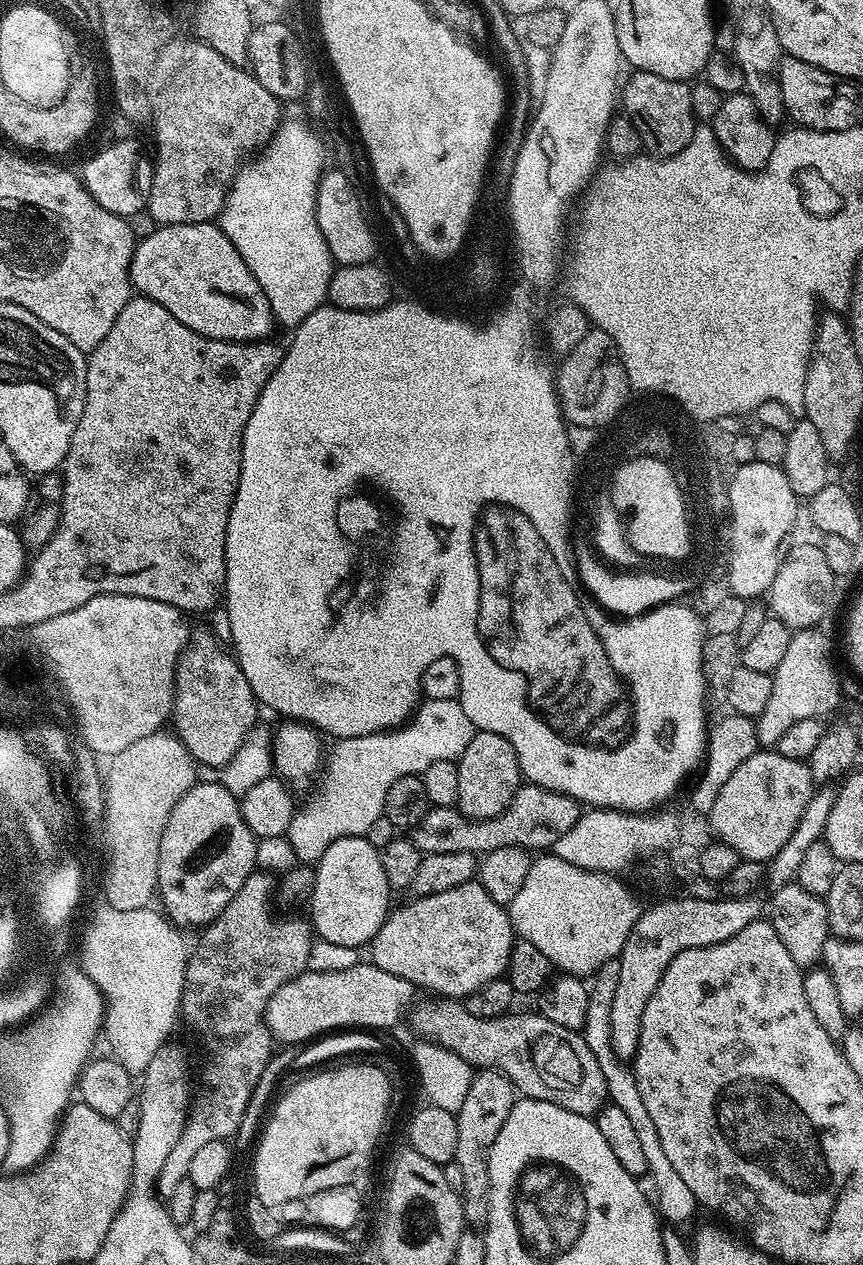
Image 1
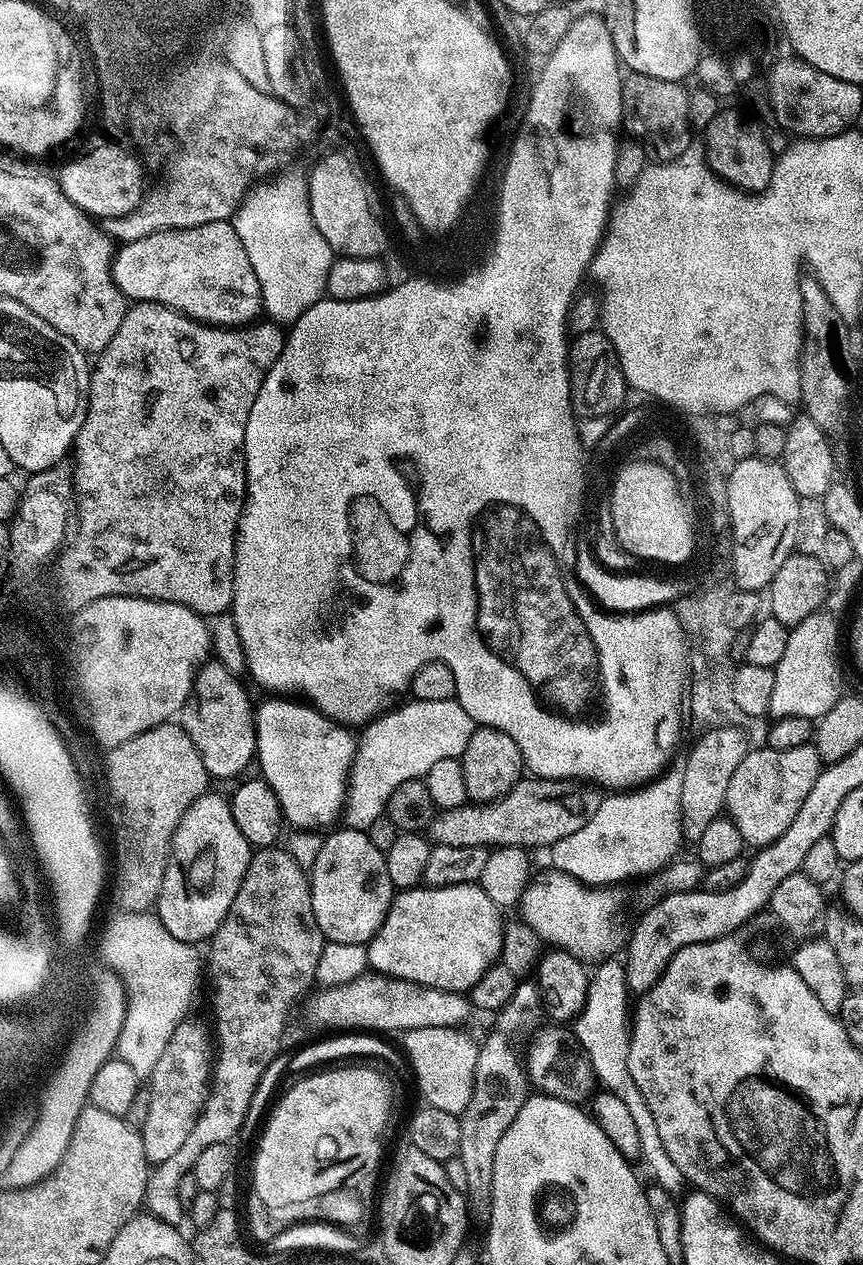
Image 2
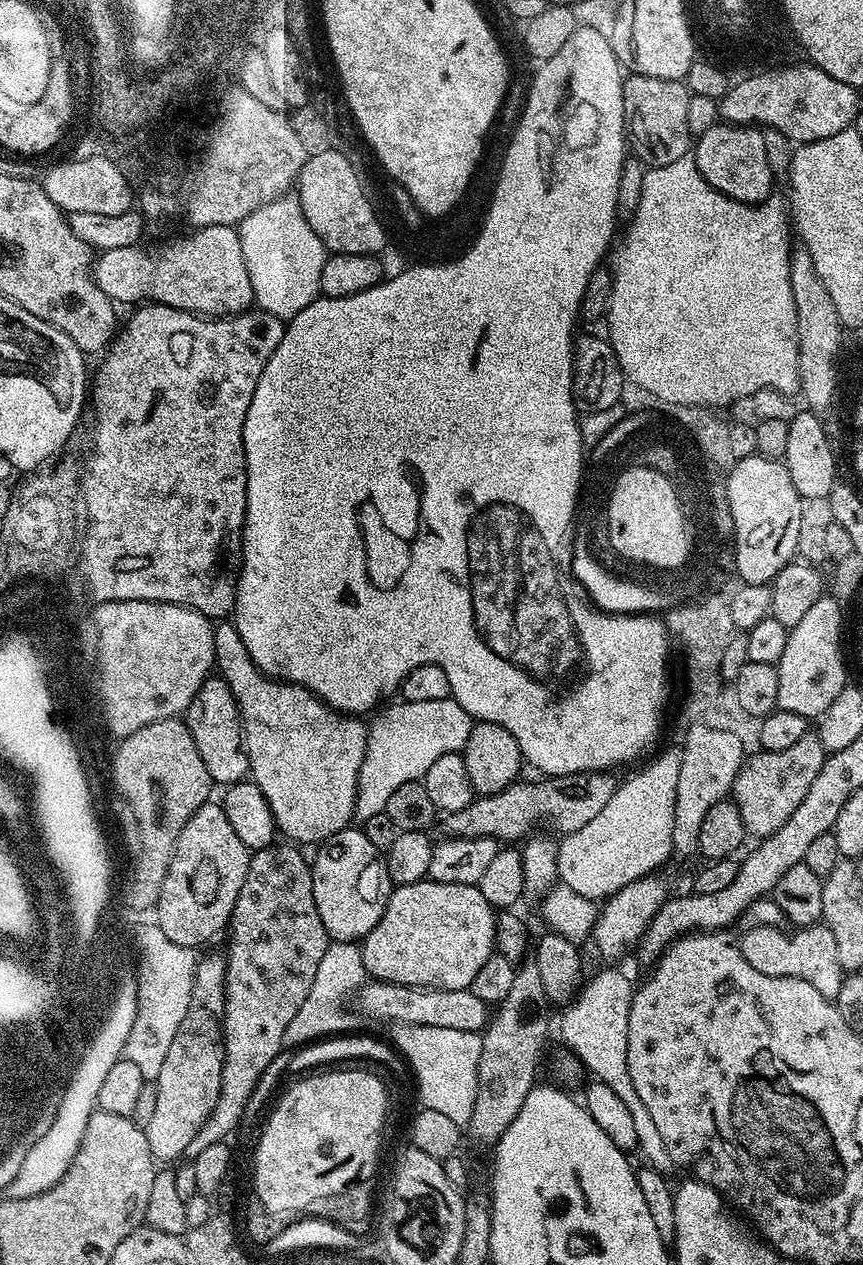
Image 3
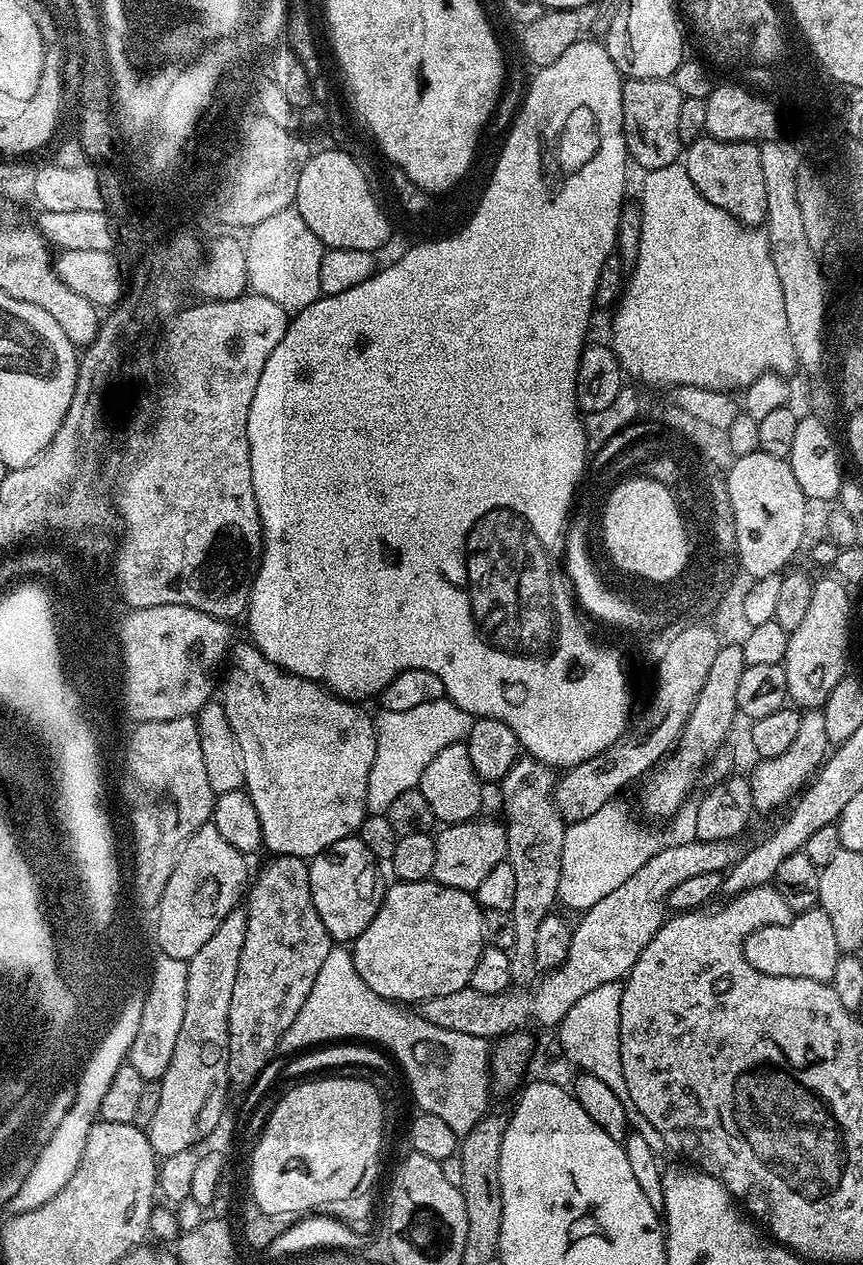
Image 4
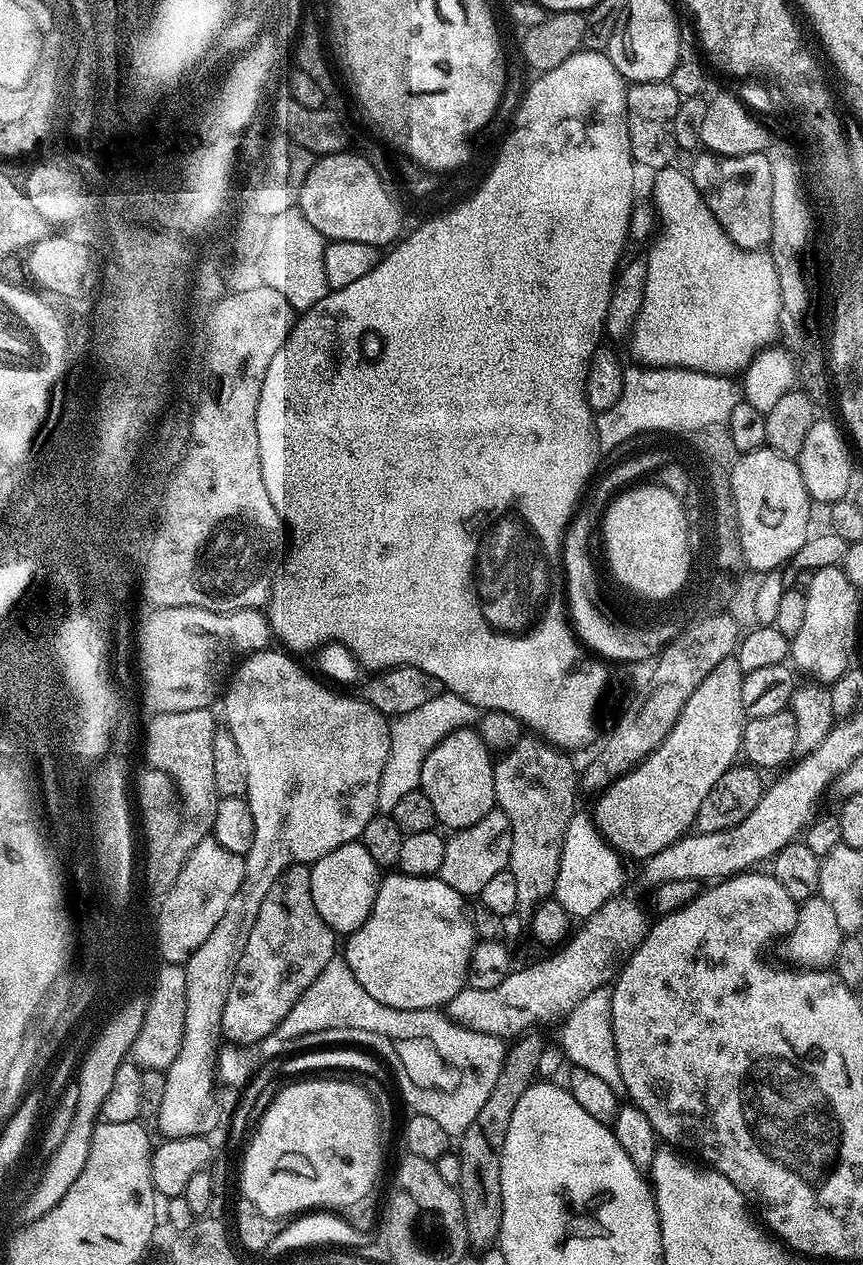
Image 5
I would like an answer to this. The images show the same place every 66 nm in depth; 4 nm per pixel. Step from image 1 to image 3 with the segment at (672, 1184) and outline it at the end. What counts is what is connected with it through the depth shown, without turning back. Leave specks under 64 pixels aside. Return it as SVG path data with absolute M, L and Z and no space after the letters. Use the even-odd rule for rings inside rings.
M604 966L601 972L596 972L592 977L583 981L582 987L576 999L567 1007L564 1021L560 1024L560 1036L564 1039L563 1047L567 1051L574 1053L580 1063L584 1065L589 1073L592 1072L597 1081L606 1086L610 1086L610 1090L614 1090L614 1094L618 1094L618 1098L622 1098L622 1102L626 1102L626 1107L630 1110L630 1114L634 1117L634 1130L638 1133L638 1142L640 1143L639 1151L644 1152L644 1156L649 1160L651 1167L657 1172L665 1174L673 1171L674 1165L670 1154L666 1154L666 1142L662 1142L662 1134L658 1134L658 1130L654 1126L654 1118L650 1118L650 1110L646 1110L646 1106L642 1106L642 1098L638 1098L638 1090L634 1090L634 1082L630 1082L630 1070L628 1069L628 1059L626 1058L626 1050L628 1049L628 1023L630 1022L630 1006L632 1005L632 993L634 984L632 980L620 968L612 968L616 966Z

